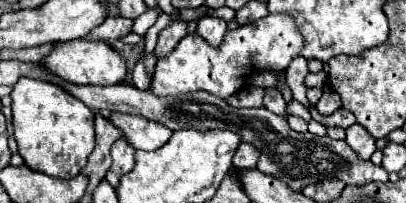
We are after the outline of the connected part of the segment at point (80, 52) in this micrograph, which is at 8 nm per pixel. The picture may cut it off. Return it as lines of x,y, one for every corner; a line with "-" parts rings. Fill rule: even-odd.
79,38
79,40
69,40
69,42
57,42
53,50
43,58
43,64
47,70
51,70
53,74
73,84
93,84
93,86
117,84
117,82
123,82
127,74
125,60
101,40
91,42
91,40

